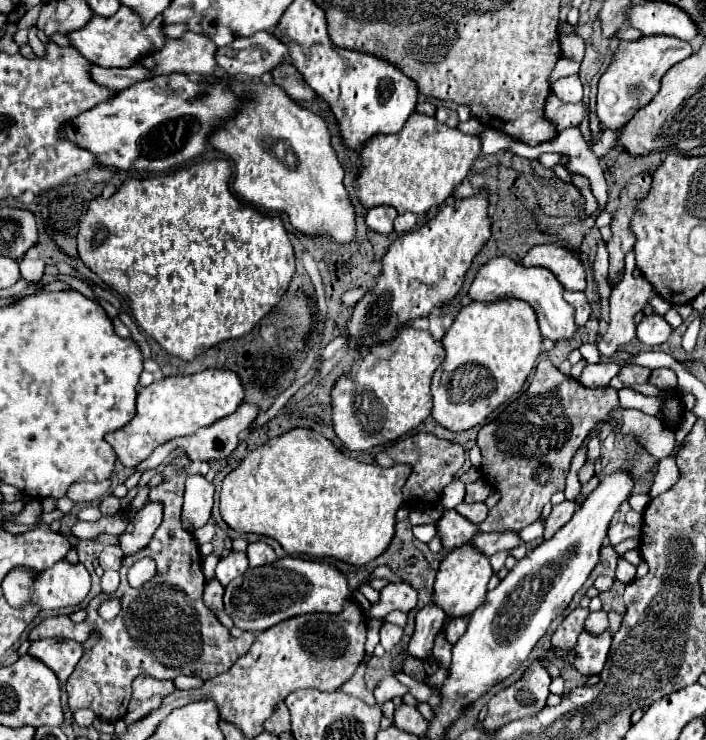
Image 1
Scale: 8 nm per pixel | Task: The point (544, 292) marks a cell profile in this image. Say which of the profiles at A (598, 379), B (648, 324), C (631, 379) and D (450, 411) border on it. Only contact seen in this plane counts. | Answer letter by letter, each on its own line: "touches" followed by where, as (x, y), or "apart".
A: apart
B: apart
C: apart
D: touches (521, 300)

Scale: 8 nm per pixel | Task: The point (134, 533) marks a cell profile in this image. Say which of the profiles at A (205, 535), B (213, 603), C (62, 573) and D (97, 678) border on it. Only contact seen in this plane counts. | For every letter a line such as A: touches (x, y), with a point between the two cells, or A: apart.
A: apart
B: apart
C: apart
D: touches (155, 529)

